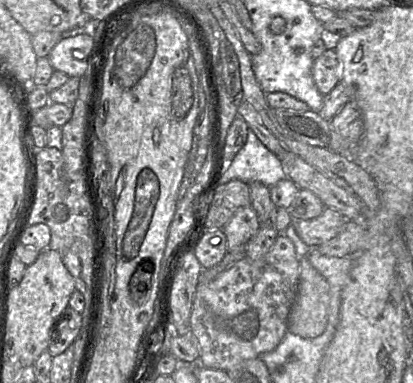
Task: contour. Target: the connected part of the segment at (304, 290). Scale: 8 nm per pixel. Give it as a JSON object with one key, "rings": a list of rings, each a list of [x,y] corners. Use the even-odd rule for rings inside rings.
{"rings":[[[307,257],[300,259],[300,281],[288,317],[288,330],[302,338],[315,338],[326,329],[330,286]]]}

